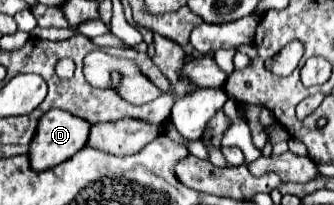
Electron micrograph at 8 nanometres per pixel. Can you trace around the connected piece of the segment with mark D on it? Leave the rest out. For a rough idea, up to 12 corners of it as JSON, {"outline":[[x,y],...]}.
{"outline":[[62,109],[44,113],[28,151],[52,169],[86,145],[90,125]]}

